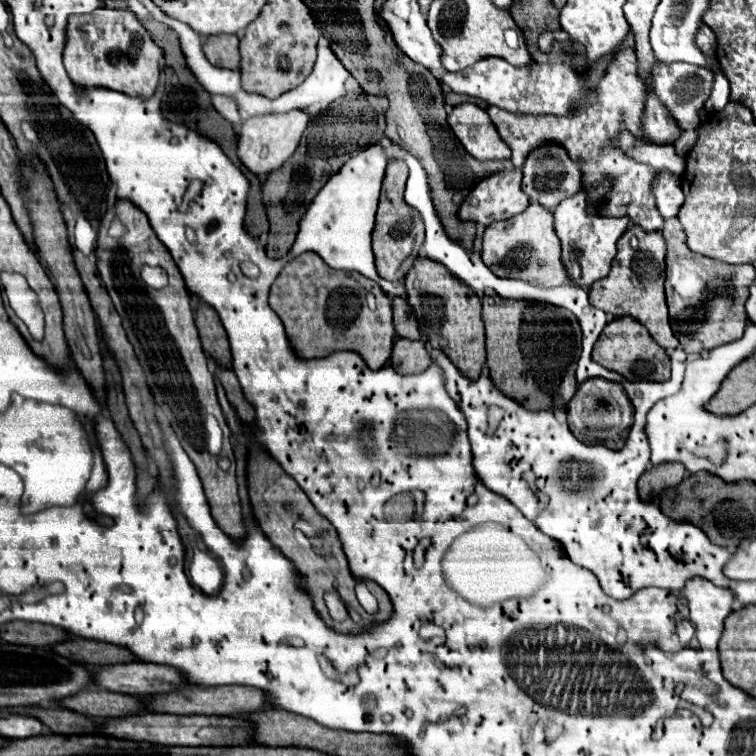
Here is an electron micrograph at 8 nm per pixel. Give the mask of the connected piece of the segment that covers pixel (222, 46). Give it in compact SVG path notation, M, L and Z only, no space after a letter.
M222 34L222 36L208 36L204 42L204 54L208 60L222 68L238 68L240 64L240 38L234 34Z

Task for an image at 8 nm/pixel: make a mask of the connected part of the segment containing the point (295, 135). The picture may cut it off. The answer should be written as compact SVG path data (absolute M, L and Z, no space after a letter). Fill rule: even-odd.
M290 110L284 114L262 114L246 120L238 130L238 156L250 172L266 176L280 168L298 148L298 142L308 126L310 116L304 110Z

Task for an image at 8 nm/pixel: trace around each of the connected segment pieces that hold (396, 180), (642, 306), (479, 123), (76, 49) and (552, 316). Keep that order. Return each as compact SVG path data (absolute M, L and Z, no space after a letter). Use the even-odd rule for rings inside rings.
M388 160L386 178L382 184L382 194L380 194L380 206L376 212L376 226L372 234L376 268L380 276L386 280L400 280L412 266L412 260L420 254L420 248L424 242L422 216L404 200L406 180L408 180L408 166L402 160Z
M632 226L618 240L618 254L612 262L612 270L608 272L608 276L602 278L602 280L596 280L590 286L590 302L596 308L600 308L604 312L610 312L614 316L636 318L640 324L644 324L648 328L652 338L662 348L670 350L670 348L678 346L678 340L676 340L676 336L670 328L670 322L668 322L664 282L666 282L666 240L664 240L662 232L646 232L640 226ZM616 284L618 284L620 296L628 298L628 302L640 302L640 304L616 306Z
M470 102L456 106L448 116L448 124L452 126L466 152L470 152L474 158L502 160L510 156L508 144L504 144L486 110L482 110L480 106Z
M104 8L104 24L94 22L94 26L100 30L100 40L94 42L90 50L82 44L84 36L80 34L80 26L80 16L70 16L68 40L64 48L64 68L78 88L104 86L132 96L154 94L160 80L160 60L164 60L164 52L134 12Z
M498 294L482 296L482 306L488 368L494 384L532 410L566 406L578 388L576 366L582 352L582 328L576 316L564 308L530 300L504 300Z

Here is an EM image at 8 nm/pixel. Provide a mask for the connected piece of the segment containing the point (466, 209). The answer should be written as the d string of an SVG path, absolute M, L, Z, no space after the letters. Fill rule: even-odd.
M510 170L510 172L496 172L486 176L464 200L460 206L460 220L474 220L478 224L492 224L504 218L514 218L516 214L522 214L530 206L528 194L522 190L522 172Z

